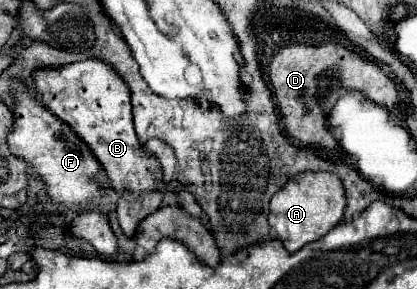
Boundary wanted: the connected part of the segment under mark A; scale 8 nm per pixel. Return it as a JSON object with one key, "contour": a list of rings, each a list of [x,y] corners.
{"contour":[[[302,173],[290,179],[290,183],[272,197],[268,225],[276,233],[276,239],[290,251],[300,251],[306,243],[322,239],[334,229],[344,215],[346,199],[342,181],[332,173]]]}

